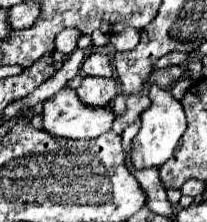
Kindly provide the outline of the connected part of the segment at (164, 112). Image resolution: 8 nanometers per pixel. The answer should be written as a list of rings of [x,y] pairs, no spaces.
[[[154,87],[154,91],[150,91],[150,99],[152,99],[152,105],[140,115],[142,125],[140,125],[140,131],[138,131],[138,135],[134,137],[134,141],[130,145],[132,147],[130,159],[132,159],[134,169],[164,165],[174,155],[174,151],[178,147],[178,141],[186,131],[184,109],[182,109],[180,101],[176,101],[172,97],[170,91],[162,91],[160,87]]]

